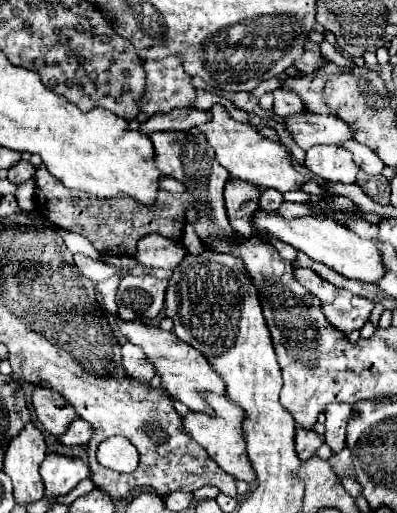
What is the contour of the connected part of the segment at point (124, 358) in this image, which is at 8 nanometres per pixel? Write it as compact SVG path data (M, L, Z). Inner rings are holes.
M123 344L121 346L121 364L127 370L127 376L133 380L141 380L141 382L149 382L155 374L153 374L153 366L149 366L145 354L141 352L139 346L133 344Z

